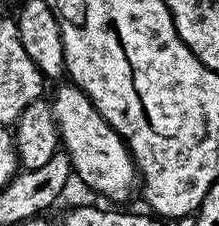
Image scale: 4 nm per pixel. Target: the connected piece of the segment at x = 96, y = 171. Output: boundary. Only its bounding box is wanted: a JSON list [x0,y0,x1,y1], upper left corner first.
[51,84,136,204]

